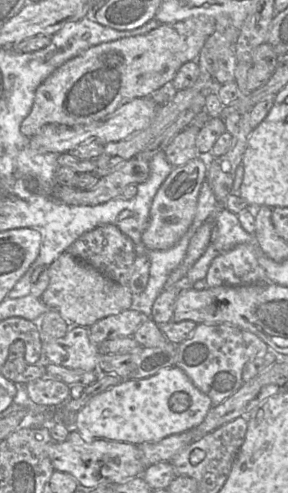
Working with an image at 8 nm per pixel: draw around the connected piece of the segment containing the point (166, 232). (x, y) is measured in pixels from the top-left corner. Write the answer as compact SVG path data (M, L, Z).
M199 156L175 167L158 189L150 207L149 222L141 236L149 250L167 250L175 245L193 222L201 186L207 177L206 157Z

